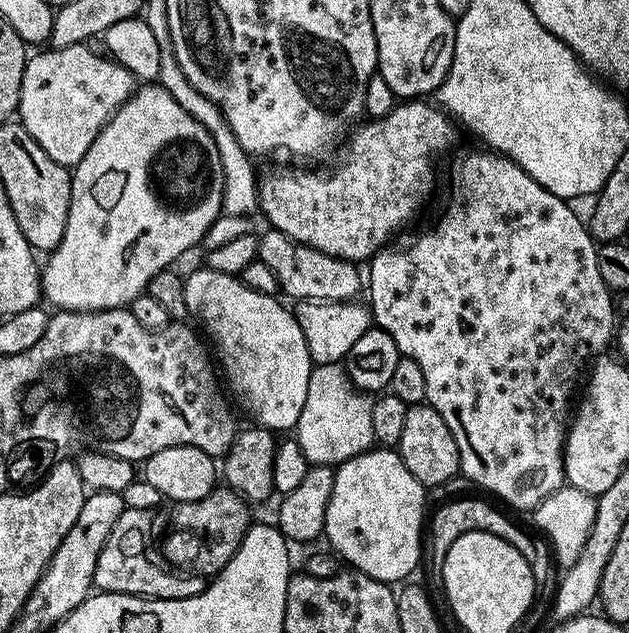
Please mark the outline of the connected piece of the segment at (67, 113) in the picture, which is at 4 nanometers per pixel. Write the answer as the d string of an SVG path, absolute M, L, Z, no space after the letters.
M79 44L59 50L42 48L31 53L20 88L17 117L22 126L56 164L67 168L84 160L84 152L92 148L98 133L136 89L136 79L128 67L90 48Z

